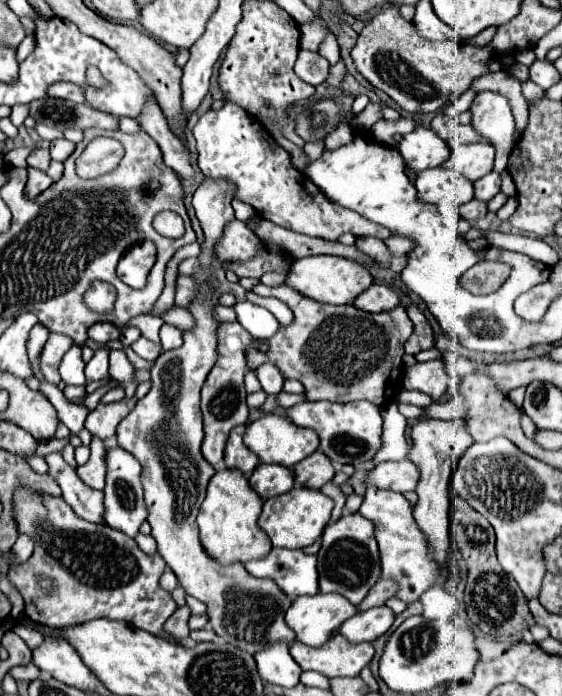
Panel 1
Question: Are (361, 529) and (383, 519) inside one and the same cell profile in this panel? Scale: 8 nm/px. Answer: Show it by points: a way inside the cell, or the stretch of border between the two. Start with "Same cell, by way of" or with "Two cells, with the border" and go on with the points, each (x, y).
Two cells, with the border (359, 512), (364, 518), (374, 523), (374, 536), (378, 543), (380, 555), (381, 577)

